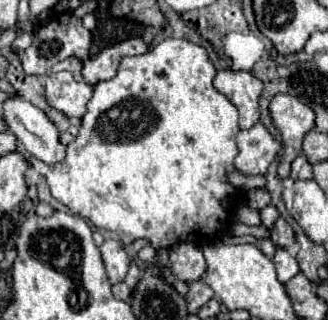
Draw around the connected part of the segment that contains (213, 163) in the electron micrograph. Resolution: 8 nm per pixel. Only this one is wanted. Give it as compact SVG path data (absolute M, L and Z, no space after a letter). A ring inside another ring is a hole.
M164 39L162 43L158 43L154 49L150 49L144 55L136 55L136 57L124 57L120 61L118 73L110 79L110 81L100 81L98 85L94 85L94 95L88 103L88 111L82 117L82 125L80 125L80 133L78 137L66 145L66 157L64 163L56 163L47 166L44 177L46 178L50 192L58 201L62 201L72 213L90 219L98 229L108 229L118 233L118 237L122 239L122 243L128 247L132 245L134 239L148 239L152 243L154 249L166 249L172 243L178 241L190 241L196 245L204 245L212 239L218 239L224 231L224 227L228 227L232 211L230 205L222 205L222 199L234 193L234 187L228 183L226 173L234 169L234 157L238 153L236 147L236 133L238 129L238 111L236 107L212 87L212 79L216 75L214 65L210 63L206 51L200 45L194 45L186 39Z

